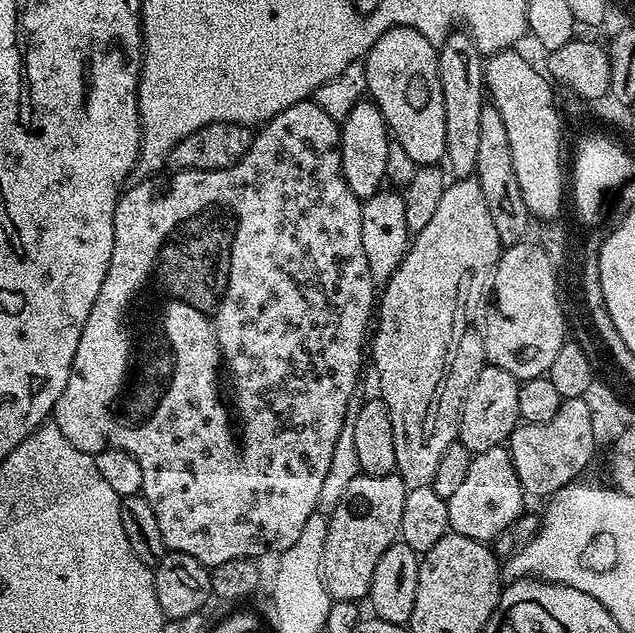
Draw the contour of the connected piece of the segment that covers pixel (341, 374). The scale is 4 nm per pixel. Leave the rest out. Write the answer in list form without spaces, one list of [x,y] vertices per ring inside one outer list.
[[[305,101],[305,102],[303,102],[303,103],[299,103],[299,104],[298,104],[298,105],[290,105],[290,109],[282,109],[282,113],[278,113],[278,114],[277,114],[277,115],[276,115],[276,116],[274,116],[274,118],[272,118],[272,119],[270,119],[270,120],[268,120],[268,122],[267,122],[267,123],[265,123],[265,124],[263,124],[263,126],[261,126],[261,127],[260,127],[260,128],[259,128],[259,130],[257,130],[257,131],[256,131],[256,132],[255,132],[255,135],[254,135],[254,138],[253,138],[253,140],[252,140],[252,144],[251,144],[251,145],[250,145],[250,147],[249,147],[249,151],[248,151],[248,152],[246,152],[246,153],[245,153],[245,155],[244,155],[244,156],[243,156],[243,157],[242,157],[242,158],[241,158],[241,159],[240,159],[240,160],[238,160],[238,161],[237,161],[237,163],[236,163],[236,164],[234,164],[234,165],[230,165],[230,167],[229,167],[229,168],[226,168],[226,169],[214,169],[214,170],[213,170],[213,171],[178,171],[178,172],[175,172],[175,174],[173,174],[173,175],[172,175],[172,176],[171,176],[171,177],[172,177],[172,178],[173,178],[173,179],[172,179],[172,180],[170,180],[170,181],[169,181],[169,183],[168,183],[168,188],[166,188],[166,189],[165,189],[165,191],[164,191],[164,192],[162,192],[162,193],[161,193],[161,195],[155,195],[155,193],[154,193],[154,192],[152,192],[152,191],[151,191],[151,189],[150,189],[150,188],[148,188],[148,187],[147,187],[147,185],[146,185],[146,184],[144,184],[144,183],[136,183],[136,184],[134,184],[134,183],[135,183],[135,182],[133,182],[133,183],[132,183],[132,184],[131,184],[131,186],[129,186],[129,187],[128,187],[128,188],[127,188],[127,190],[125,190],[125,191],[124,191],[124,192],[123,192],[123,194],[121,194],[121,197],[120,197],[120,200],[119,200],[119,201],[117,201],[117,203],[116,203],[116,208],[115,208],[115,209],[114,209],[114,249],[113,249],[113,250],[112,250],[112,256],[111,256],[111,257],[110,257],[110,269],[106,269],[106,281],[102,281],[102,289],[101,289],[101,290],[100,290],[100,292],[99,292],[99,293],[98,293],[98,297],[97,297],[97,298],[96,298],[96,300],[95,300],[95,301],[94,301],[94,309],[90,309],[90,317],[86,317],[86,325],[85,325],[85,326],[84,326],[84,328],[83,328],[83,329],[82,329],[82,337],[81,337],[81,338],[80,338],[80,340],[79,340],[79,341],[78,341],[78,349],[77,349],[77,350],[76,350],[76,352],[75,352],[75,353],[74,353],[74,361],[73,361],[73,362],[72,362],[72,368],[71,368],[71,369],[70,369],[70,377],[69,377],[69,378],[68,378],[68,380],[67,380],[67,381],[66,381],[66,389],[62,389],[62,397],[58,397],[58,401],[57,401],[57,402],[56,402],[56,405],[55,405],[55,407],[53,407],[53,408],[52,408],[52,414],[51,414],[51,418],[52,418],[52,419],[53,419],[53,420],[54,420],[54,422],[55,422],[55,424],[56,424],[56,427],[57,427],[57,428],[58,428],[58,429],[62,429],[62,437],[66,437],[66,441],[70,441],[70,445],[74,445],[74,449],[78,449],[78,450],[79,450],[79,451],[84,451],[84,452],[86,452],[86,454],[88,454],[88,455],[91,455],[91,456],[93,456],[93,457],[94,457],[94,456],[96,456],[96,455],[97,455],[97,453],[98,453],[98,452],[100,452],[100,451],[105,451],[105,450],[106,450],[106,449],[122,449],[122,450],[123,450],[123,451],[125,451],[125,452],[126,452],[126,453],[130,453],[130,457],[134,457],[134,458],[135,458],[135,459],[136,459],[136,460],[137,460],[137,461],[138,461],[138,465],[142,465],[142,477],[143,477],[143,478],[144,478],[144,490],[143,490],[143,492],[142,492],[142,494],[143,494],[143,497],[144,497],[144,499],[145,499],[145,500],[146,500],[146,501],[150,501],[150,509],[154,509],[154,513],[155,513],[155,514],[156,514],[156,516],[157,516],[157,517],[158,517],[158,529],[162,529],[162,541],[163,541],[163,542],[164,542],[164,543],[165,543],[165,544],[166,544],[166,546],[167,546],[167,547],[168,547],[168,550],[169,550],[169,551],[177,551],[177,552],[178,552],[178,553],[186,553],[186,554],[187,554],[187,555],[189,555],[189,556],[190,556],[190,557],[194,557],[194,558],[195,558],[195,559],[196,559],[196,560],[198,560],[198,562],[200,562],[200,563],[201,563],[201,564],[202,564],[202,566],[204,566],[204,567],[206,567],[206,568],[209,568],[209,569],[211,569],[211,568],[213,568],[213,567],[217,567],[217,566],[218,566],[218,565],[222,565],[222,564],[223,564],[223,563],[225,563],[225,562],[226,562],[226,561],[234,561],[234,560],[235,560],[235,559],[256,559],[256,558],[257,558],[257,557],[261,557],[261,556],[260,556],[260,555],[264,555],[264,554],[266,554],[266,553],[267,553],[267,551],[276,551],[276,552],[275,552],[275,553],[283,553],[283,551],[285,551],[285,550],[286,550],[286,549],[290,549],[290,545],[294,545],[294,541],[298,541],[298,537],[299,537],[299,535],[301,535],[301,533],[302,533],[302,528],[304,528],[304,526],[306,526],[306,521],[310,521],[310,517],[311,517],[311,516],[312,516],[312,515],[315,515],[315,514],[317,514],[317,511],[318,511],[318,508],[319,508],[319,506],[320,506],[320,499],[319,499],[319,493],[321,493],[321,492],[322,492],[322,481],[323,481],[323,479],[324,479],[324,478],[325,478],[325,477],[326,477],[326,476],[327,476],[327,474],[328,474],[328,472],[329,472],[329,468],[330,468],[330,461],[331,461],[331,460],[333,460],[333,452],[334,452],[334,445],[336,445],[336,444],[337,444],[337,442],[338,442],[338,435],[339,435],[339,433],[341,433],[341,432],[342,432],[342,425],[343,425],[343,419],[344,419],[344,418],[345,418],[345,417],[347,417],[347,415],[348,415],[348,413],[349,413],[349,412],[350,412],[350,406],[348,406],[348,402],[350,402],[350,401],[351,401],[351,399],[352,399],[352,394],[354,394],[354,393],[355,393],[355,391],[356,391],[356,382],[358,382],[358,381],[359,381],[359,379],[360,379],[360,366],[362,366],[362,365],[363,365],[363,363],[366,363],[366,340],[367,340],[367,339],[368,339],[368,338],[369,338],[369,335],[370,335],[370,324],[371,324],[371,323],[372,323],[372,322],[373,322],[373,319],[374,319],[374,304],[375,304],[375,303],[376,303],[376,302],[377,302],[377,299],[378,299],[378,287],[377,287],[377,284],[375,284],[375,283],[373,283],[373,281],[372,281],[372,278],[371,278],[371,277],[370,277],[370,265],[366,265],[366,252],[365,252],[365,251],[364,251],[364,250],[363,250],[363,249],[362,249],[362,209],[361,209],[361,208],[360,208],[360,204],[361,204],[361,200],[359,200],[359,199],[357,199],[357,197],[356,197],[356,195],[355,195],[355,194],[354,194],[354,193],[350,193],[350,187],[349,187],[349,186],[348,186],[348,185],[346,185],[346,181],[345,181],[345,180],[344,180],[344,174],[343,174],[343,173],[342,173],[342,157],[341,157],[341,156],[340,156],[340,123],[339,123],[339,122],[338,122],[338,120],[336,120],[336,119],[335,119],[335,118],[334,118],[334,117],[330,117],[330,114],[328,114],[328,113],[326,113],[326,111],[325,111],[325,109],[322,109],[322,108],[320,108],[320,107],[319,107],[319,105],[317,105],[317,104],[316,104],[316,102],[313,102],[313,101]]]

